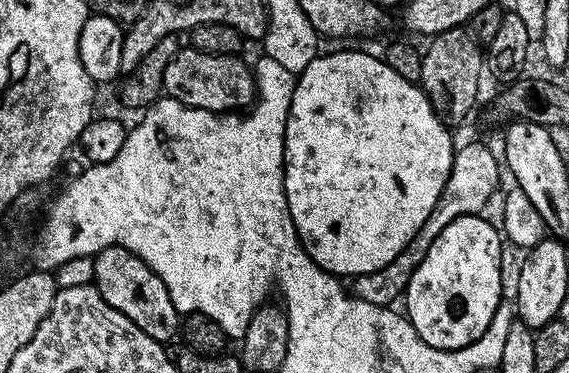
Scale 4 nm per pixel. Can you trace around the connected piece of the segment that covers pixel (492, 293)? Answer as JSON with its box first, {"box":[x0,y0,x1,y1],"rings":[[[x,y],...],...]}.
{"box":[402,214,502,350],"rings":[[[478,214],[462,215],[442,229],[429,250],[414,268],[402,295],[403,309],[417,329],[418,336],[428,345],[444,350],[456,350],[478,340],[491,322],[502,301],[499,284],[499,246],[501,231],[495,230]]]}

